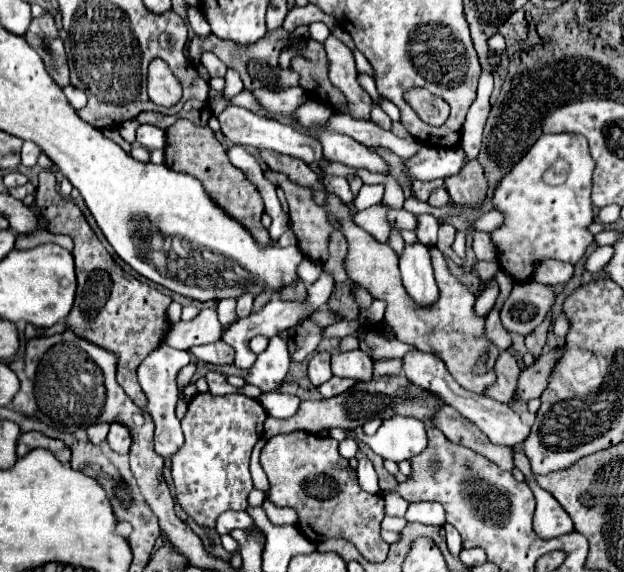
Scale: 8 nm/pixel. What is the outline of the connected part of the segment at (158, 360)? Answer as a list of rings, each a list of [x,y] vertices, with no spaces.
[[[158,346],[156,350],[152,350],[152,354],[146,356],[146,360],[138,366],[138,382],[148,398],[148,412],[156,424],[156,432],[154,432],[154,446],[156,446],[156,454],[162,458],[170,458],[174,456],[182,444],[184,444],[184,436],[182,436],[182,428],[180,428],[180,420],[176,418],[176,402],[178,402],[178,384],[176,384],[176,374],[190,362],[190,354],[170,348],[170,346]]]

